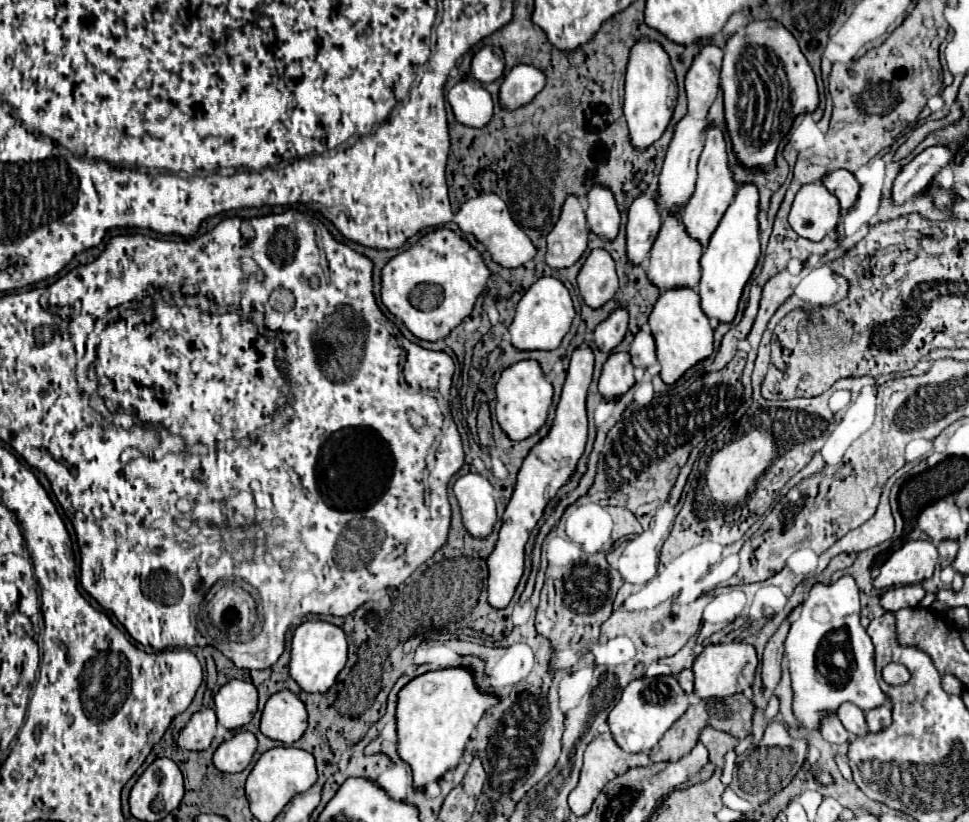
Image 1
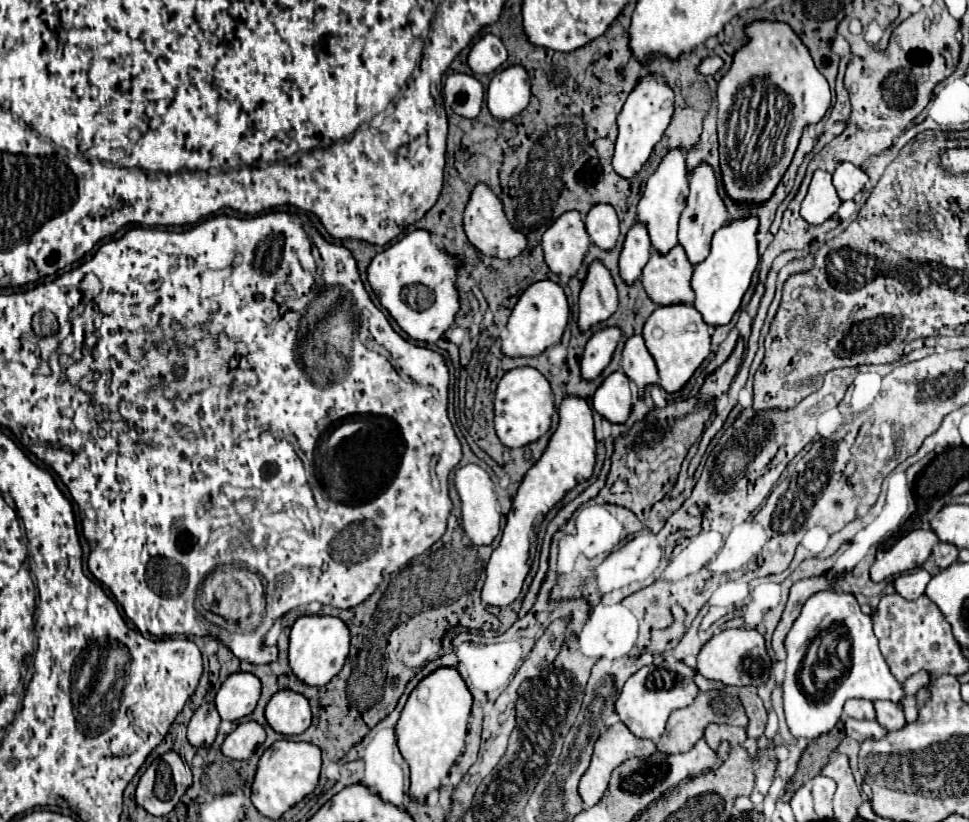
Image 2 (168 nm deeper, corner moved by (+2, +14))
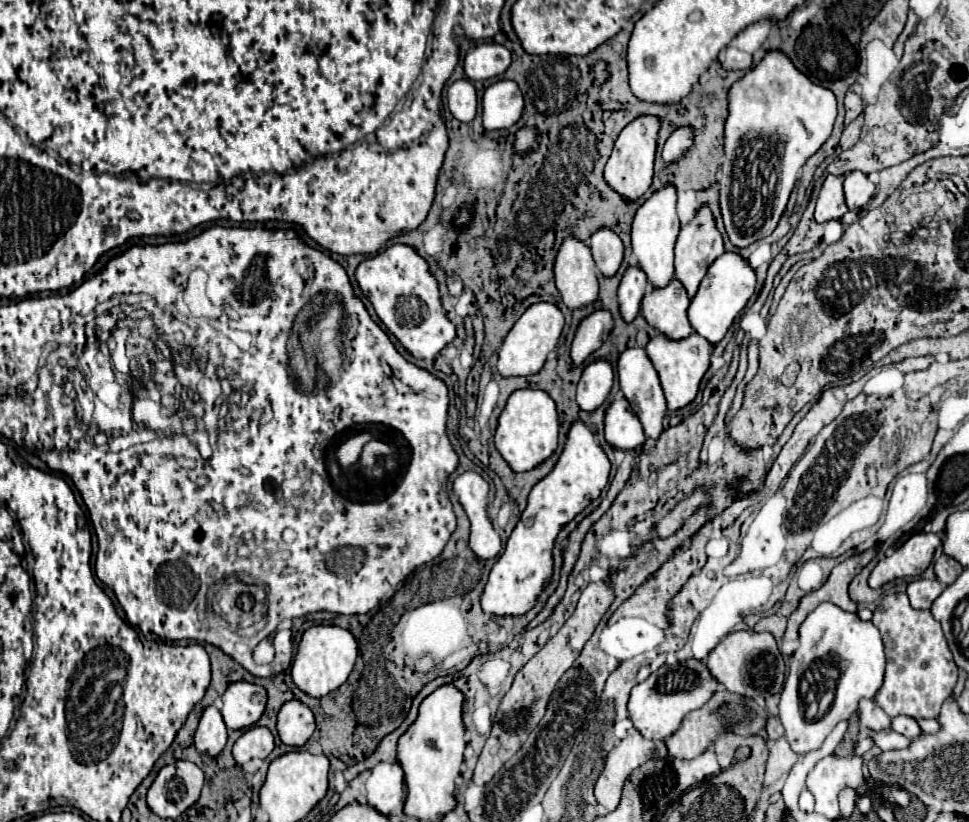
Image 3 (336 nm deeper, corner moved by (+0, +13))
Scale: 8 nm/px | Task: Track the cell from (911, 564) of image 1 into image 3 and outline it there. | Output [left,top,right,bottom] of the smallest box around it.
[869,533,941,587]

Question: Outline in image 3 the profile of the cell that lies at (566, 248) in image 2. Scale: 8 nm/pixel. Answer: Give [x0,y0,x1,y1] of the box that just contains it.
[555,237,599,309]

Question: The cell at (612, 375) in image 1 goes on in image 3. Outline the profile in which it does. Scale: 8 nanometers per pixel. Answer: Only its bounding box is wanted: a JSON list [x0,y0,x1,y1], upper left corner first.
[605,397,645,449]

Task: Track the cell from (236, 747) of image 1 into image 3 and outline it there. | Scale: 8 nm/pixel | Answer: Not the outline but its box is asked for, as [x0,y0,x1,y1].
[233,727,273,765]

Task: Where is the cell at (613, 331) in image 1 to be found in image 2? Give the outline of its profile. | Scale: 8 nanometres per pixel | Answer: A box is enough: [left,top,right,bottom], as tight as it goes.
[581,328,621,382]

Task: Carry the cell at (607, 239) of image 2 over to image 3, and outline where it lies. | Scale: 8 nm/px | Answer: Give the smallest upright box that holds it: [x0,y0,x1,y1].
[589,229,623,277]

